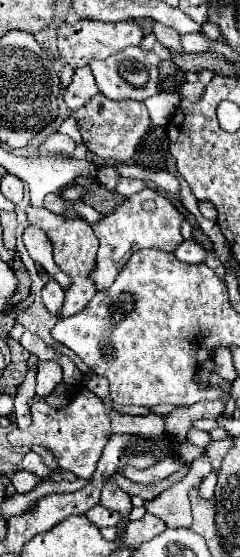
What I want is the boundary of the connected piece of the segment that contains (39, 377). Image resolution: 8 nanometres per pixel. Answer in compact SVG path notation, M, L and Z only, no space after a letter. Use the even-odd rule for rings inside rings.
M39 361L35 381L37 381L35 393L39 397L47 397L57 387L57 381L63 381L61 365L55 361Z

